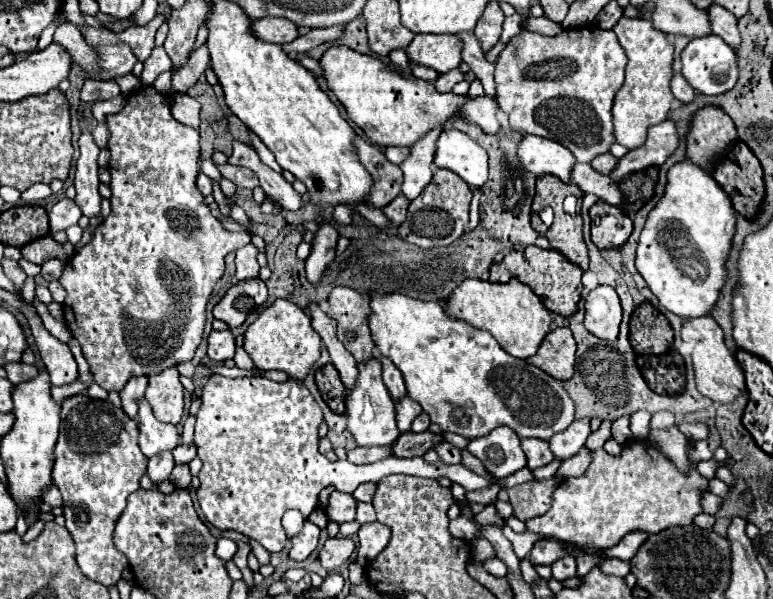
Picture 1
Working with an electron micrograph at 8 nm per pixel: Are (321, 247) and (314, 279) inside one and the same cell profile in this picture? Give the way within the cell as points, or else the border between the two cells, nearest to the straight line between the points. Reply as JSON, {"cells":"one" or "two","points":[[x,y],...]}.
{"cells":"one","points":[[315,263]]}

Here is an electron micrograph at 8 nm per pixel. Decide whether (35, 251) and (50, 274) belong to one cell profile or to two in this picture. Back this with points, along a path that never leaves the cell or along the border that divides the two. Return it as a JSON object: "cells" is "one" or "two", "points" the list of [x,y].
{"cells":"two","points":[[41,267],[42,264],[45,264],[48,260],[51,260],[52,258],[59,258],[60,260],[63,260],[65,263]]}

